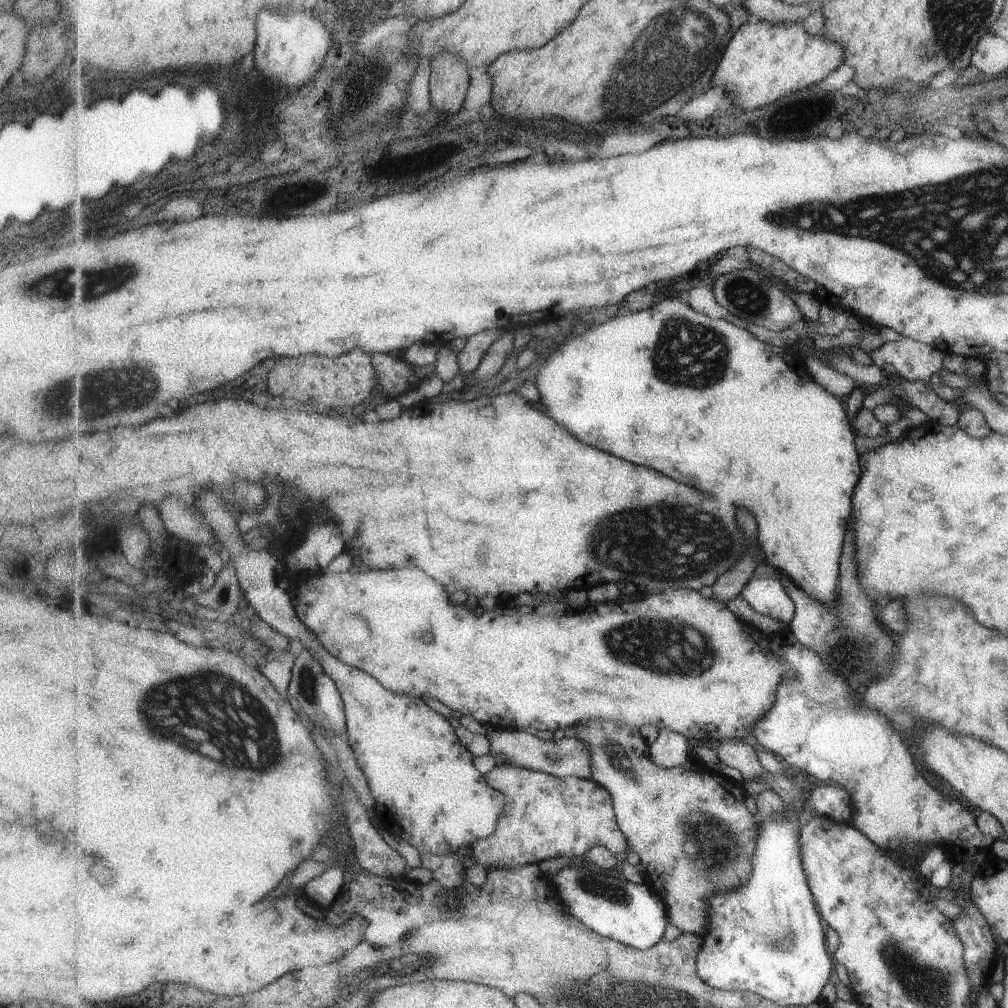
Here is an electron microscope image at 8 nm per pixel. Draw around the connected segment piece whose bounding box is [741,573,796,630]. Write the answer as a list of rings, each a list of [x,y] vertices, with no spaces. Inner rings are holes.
[[[757,573],[748,582],[741,595],[756,612],[787,623],[788,628],[785,629],[791,630],[790,624],[796,615],[796,604],[780,577],[761,576]]]

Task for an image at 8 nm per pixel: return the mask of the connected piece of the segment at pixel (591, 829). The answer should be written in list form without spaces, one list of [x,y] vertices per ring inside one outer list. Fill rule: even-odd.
[[[505,762],[485,776],[493,788],[505,793],[508,804],[496,831],[488,839],[471,845],[473,861],[483,867],[511,871],[559,857],[579,858],[593,847],[610,848],[621,857],[629,850],[627,835],[617,820],[612,794],[597,781],[558,777]]]

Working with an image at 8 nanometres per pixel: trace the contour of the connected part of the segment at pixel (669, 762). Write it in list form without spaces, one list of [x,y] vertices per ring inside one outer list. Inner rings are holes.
[[[660,729],[658,737],[649,746],[648,752],[656,765],[669,769],[690,763],[688,752],[692,744],[684,734]]]

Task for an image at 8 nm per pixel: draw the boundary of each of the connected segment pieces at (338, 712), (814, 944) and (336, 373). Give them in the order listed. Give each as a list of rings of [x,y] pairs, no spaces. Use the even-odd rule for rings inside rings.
[[[297,647],[298,653],[292,668],[290,684],[290,700],[295,708],[303,713],[308,722],[311,722],[314,733],[332,730],[335,734],[345,735],[348,729],[346,706],[340,688],[329,674],[324,671],[322,662],[311,652],[310,648]]]
[[[788,804],[783,815],[761,819],[752,879],[737,891],[717,892],[708,899],[712,930],[703,936],[704,945],[698,956],[698,972],[705,984],[724,991],[755,993],[783,1006],[810,1005],[822,998],[821,992],[831,980],[835,960],[827,950],[827,924],[818,911],[804,869],[799,822],[795,808]]]
[[[355,348],[353,352],[345,354],[345,356],[339,356],[339,358],[327,358],[327,356],[305,356],[305,358],[299,358],[299,360],[289,360],[289,366],[287,366],[287,358],[281,360],[281,364],[271,370],[269,374],[269,390],[273,396],[281,396],[281,398],[301,398],[301,388],[305,388],[305,398],[307,394],[311,396],[317,396],[323,400],[323,404],[327,404],[329,408],[341,408],[341,406],[357,406],[357,404],[363,403],[363,400],[367,400],[371,396],[371,392],[379,387],[378,374],[376,373],[371,354],[361,350],[361,348]]]

